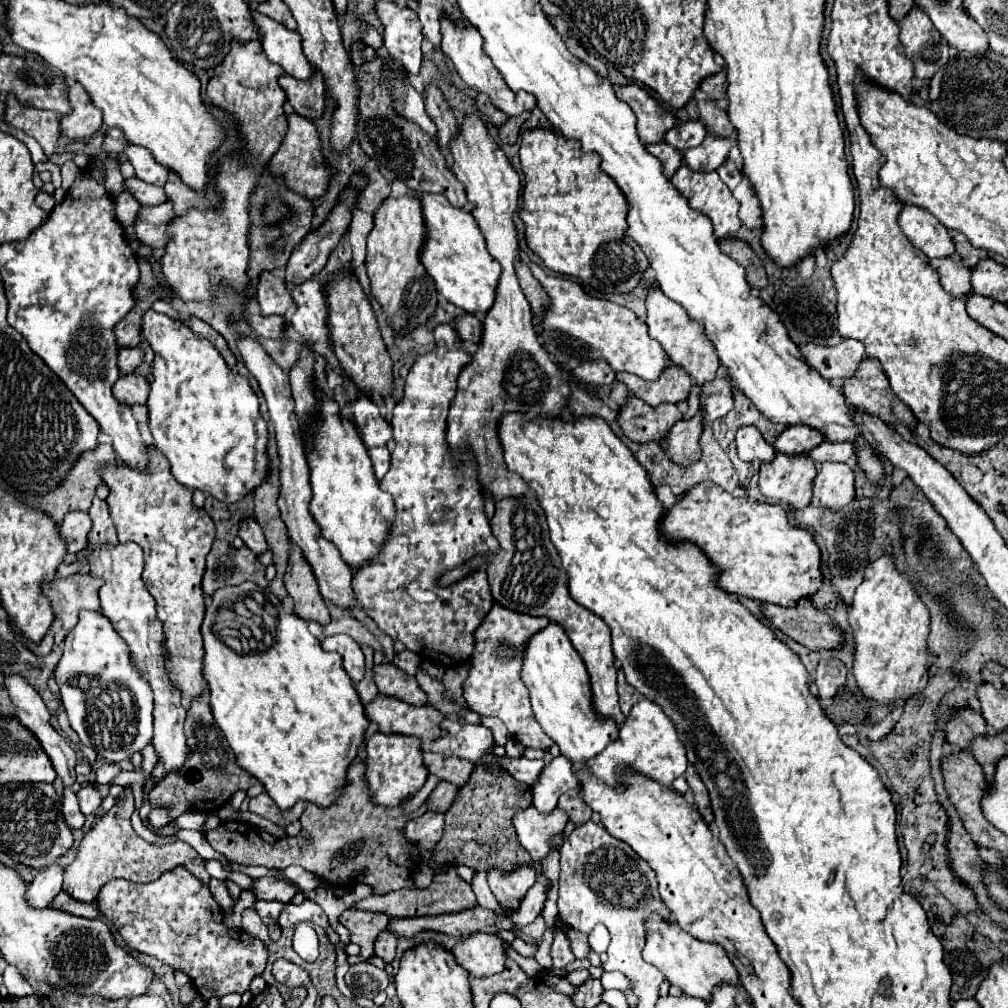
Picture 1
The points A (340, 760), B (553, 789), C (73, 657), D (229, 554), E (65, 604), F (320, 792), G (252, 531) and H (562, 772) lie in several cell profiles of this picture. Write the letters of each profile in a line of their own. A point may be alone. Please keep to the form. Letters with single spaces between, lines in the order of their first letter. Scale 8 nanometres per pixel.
A F
B H
C
D
E
G

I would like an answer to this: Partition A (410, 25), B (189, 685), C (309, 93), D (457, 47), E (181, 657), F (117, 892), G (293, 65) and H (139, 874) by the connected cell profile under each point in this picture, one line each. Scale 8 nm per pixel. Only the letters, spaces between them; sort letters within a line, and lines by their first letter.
A
B E
C
D
F
G
H

